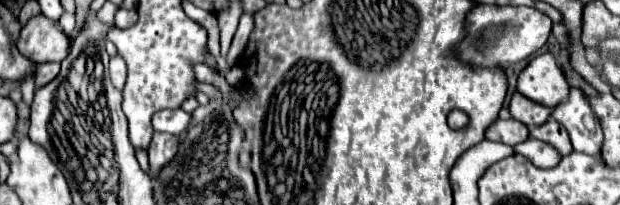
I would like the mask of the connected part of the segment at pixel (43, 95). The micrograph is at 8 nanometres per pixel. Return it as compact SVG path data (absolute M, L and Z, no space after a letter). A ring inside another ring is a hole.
M59 78L49 82L47 86L39 88L35 92L35 100L31 104L31 128L29 128L29 138L37 144L41 144L45 150L49 150L51 158L59 164L59 154L53 146L51 134L49 134L49 124L51 124L51 116L55 110L55 92L59 88Z

